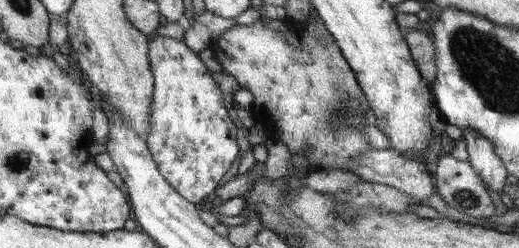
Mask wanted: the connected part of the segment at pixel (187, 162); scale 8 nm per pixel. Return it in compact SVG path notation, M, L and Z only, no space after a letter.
M165 35L153 39L153 74L157 74L157 106L153 106L153 134L149 128L149 134L144 140L148 143L161 174L190 203L199 203L217 188L221 178L227 174L227 170L231 170L231 164L239 156L237 128L227 114L223 92L219 90L217 82L201 58L183 39Z

